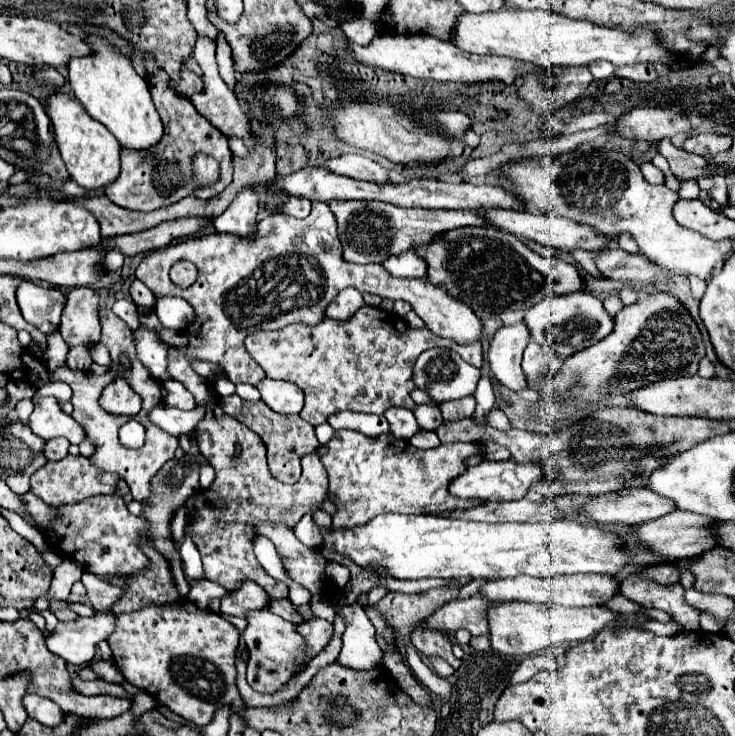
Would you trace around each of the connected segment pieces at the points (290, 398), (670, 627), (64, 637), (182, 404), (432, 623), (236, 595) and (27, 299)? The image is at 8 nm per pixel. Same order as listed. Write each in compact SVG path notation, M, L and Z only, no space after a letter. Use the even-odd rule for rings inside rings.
M264 378L258 382L262 402L278 414L300 414L304 406L304 392L294 382Z
M650 620L650 622L646 622L642 628L652 630L652 632L658 634L658 636L672 636L672 634L676 634L676 622L674 622L674 620L668 622L668 624L662 624L662 622Z
M112 610L96 612L90 618L74 622L58 622L56 630L46 638L46 646L68 664L88 664L98 642L106 640L116 630L116 614Z
M162 380L160 382L160 392L162 392L162 400L168 406L174 406L174 408L180 408L180 410L196 408L194 396L184 388L184 384L180 384L176 380Z
M470 596L466 600L450 600L438 610L434 610L428 618L424 618L424 626L434 628L442 634L456 632L460 628L468 630L472 636L486 636L488 624L484 624L484 608L490 604L482 596Z
M248 580L248 582L244 582L244 586L240 590L230 592L230 596L222 600L220 610L228 616L246 618L246 614L250 610L266 610L268 604L270 604L270 596L258 584L252 584Z
M24 280L16 292L18 306L28 324L48 334L60 324L60 314L66 304L66 296L58 288L44 288L30 280Z

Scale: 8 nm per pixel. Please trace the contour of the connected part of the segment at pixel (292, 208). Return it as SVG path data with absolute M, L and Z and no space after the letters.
M290 198L286 204L282 204L278 208L278 212L284 212L284 214L290 214L294 218L306 218L310 214L310 206L312 202L308 200L300 200L300 198Z

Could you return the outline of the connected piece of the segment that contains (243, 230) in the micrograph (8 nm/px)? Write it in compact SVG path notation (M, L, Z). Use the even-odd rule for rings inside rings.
M244 190L216 218L214 228L216 232L234 234L240 238L256 238L256 232L258 232L256 212L258 212L258 194L252 190Z

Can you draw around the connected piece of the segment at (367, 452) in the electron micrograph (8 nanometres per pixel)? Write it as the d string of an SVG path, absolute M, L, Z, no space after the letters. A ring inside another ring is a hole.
M340 430L332 436L332 440L328 444L324 444L324 448L326 448L326 454L320 456L320 460L330 476L328 500L336 506L336 512L332 516L334 528L366 524L368 520L372 520L372 516L378 516L384 512L438 514L444 510L470 508L474 504L480 504L478 500L460 500L460 498L454 498L448 494L448 482L466 470L464 460L476 452L474 444L458 442L458 444L440 444L438 448L430 448L430 450L420 450L408 442L402 442L402 452L400 452L400 446L396 444L394 436L388 432L370 438L356 430Z

